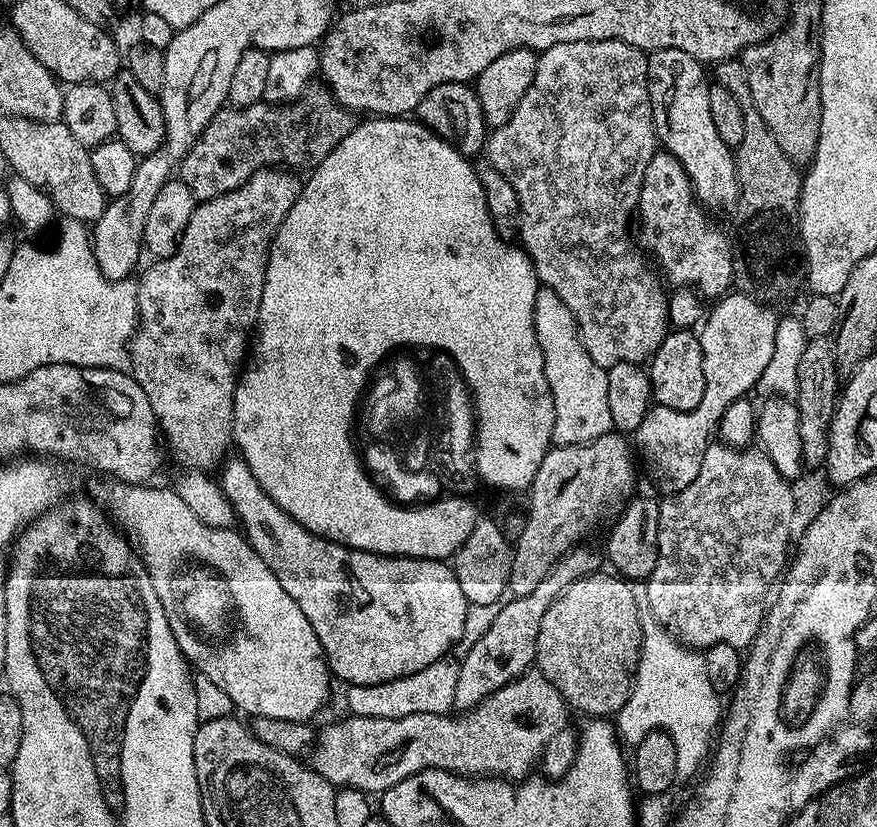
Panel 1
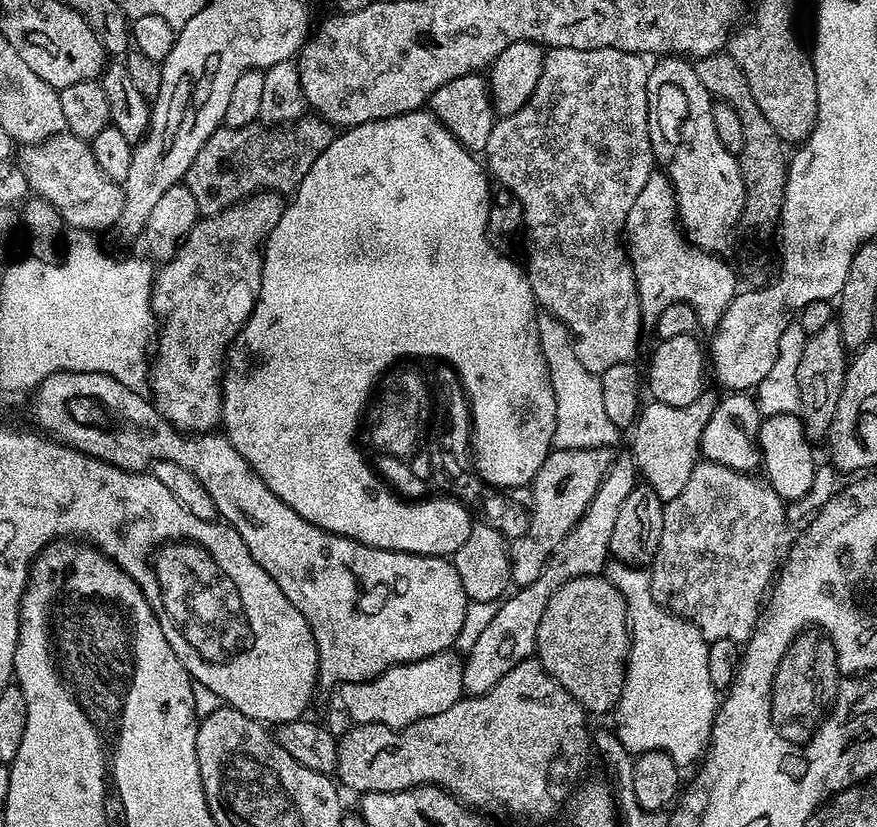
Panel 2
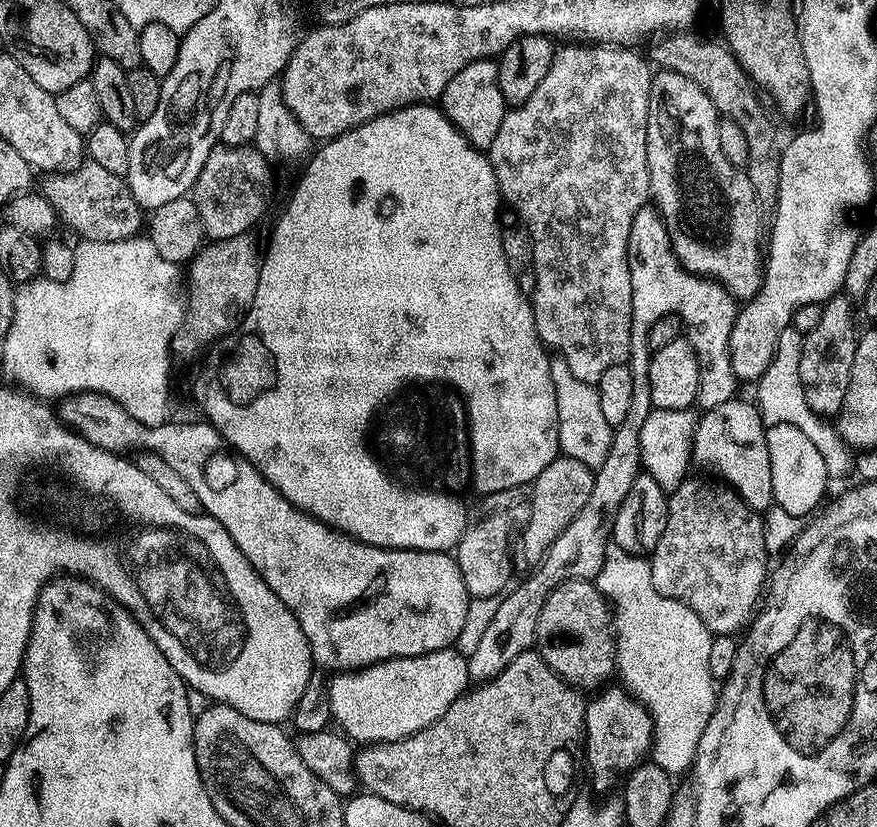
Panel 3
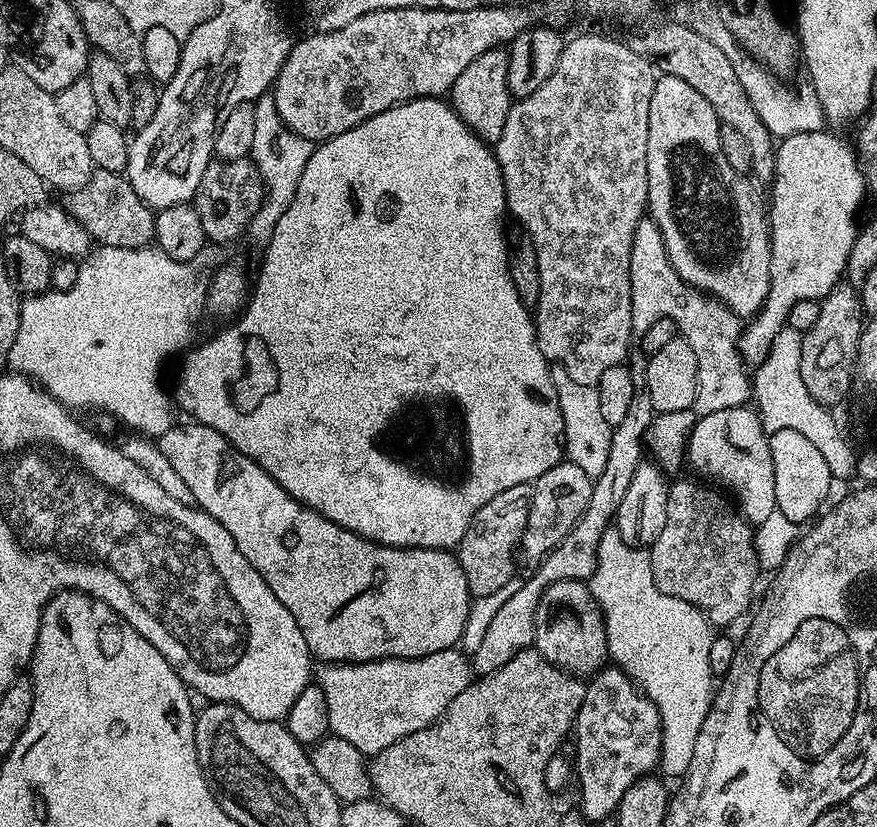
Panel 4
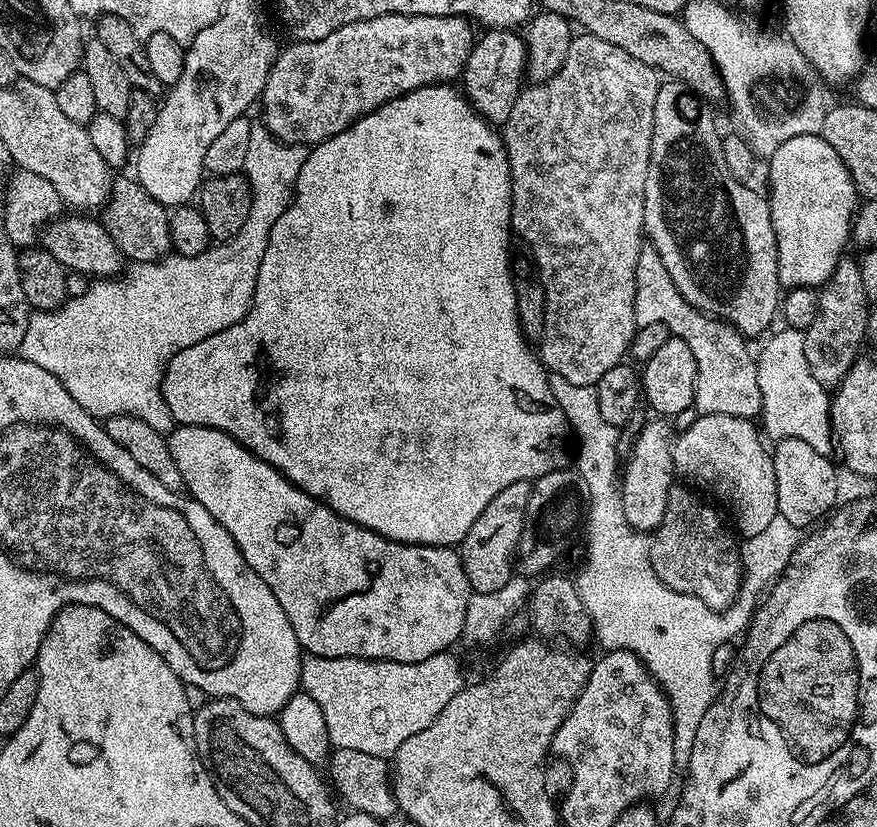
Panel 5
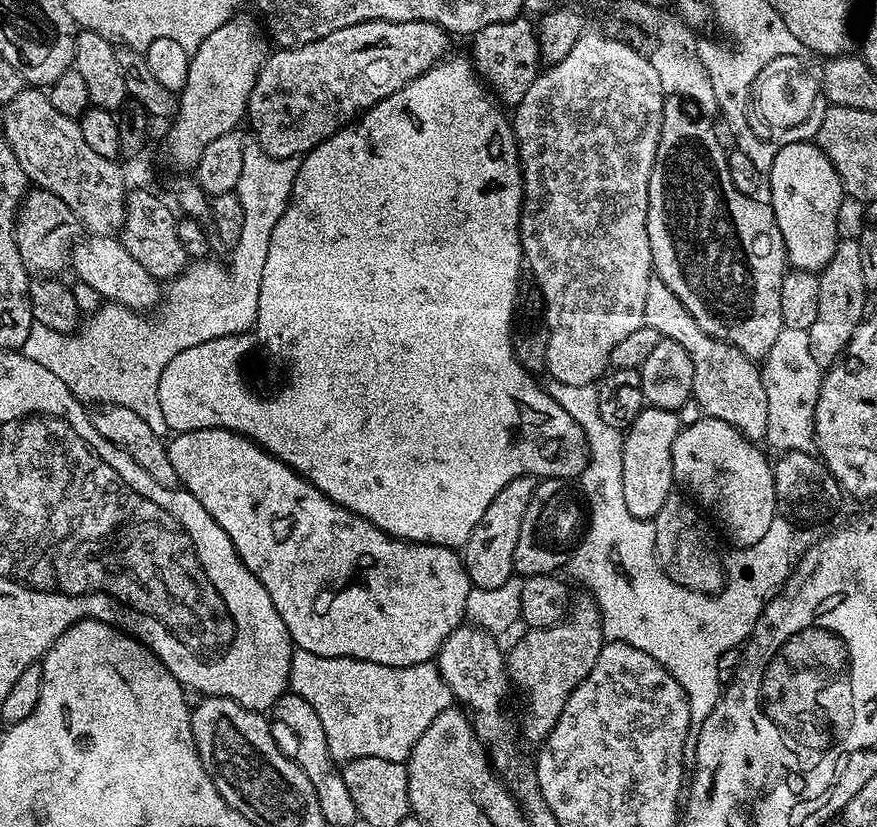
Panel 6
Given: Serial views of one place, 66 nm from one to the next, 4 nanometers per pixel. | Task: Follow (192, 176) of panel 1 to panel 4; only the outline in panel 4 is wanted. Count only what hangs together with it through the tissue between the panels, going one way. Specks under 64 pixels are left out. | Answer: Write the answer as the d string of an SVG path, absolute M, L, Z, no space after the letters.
M213 159L202 174L202 182L198 182L198 190L194 197L194 207L198 218L202 218L202 230L209 241L217 240L224 244L227 240L236 240L248 231L254 214L260 208L264 198L264 185L251 159L221 160Z

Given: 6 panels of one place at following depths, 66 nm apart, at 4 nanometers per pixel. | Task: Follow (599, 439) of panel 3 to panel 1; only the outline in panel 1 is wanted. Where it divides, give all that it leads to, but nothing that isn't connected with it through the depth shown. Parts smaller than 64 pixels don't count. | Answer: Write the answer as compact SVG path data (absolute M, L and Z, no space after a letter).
M541 287L534 302L534 330L538 334L538 346L542 350L546 382L554 398L554 430L552 444L585 444L594 438L602 438L613 431L610 418L610 402L606 402L608 369L598 366L584 353L576 320L562 298L556 292Z

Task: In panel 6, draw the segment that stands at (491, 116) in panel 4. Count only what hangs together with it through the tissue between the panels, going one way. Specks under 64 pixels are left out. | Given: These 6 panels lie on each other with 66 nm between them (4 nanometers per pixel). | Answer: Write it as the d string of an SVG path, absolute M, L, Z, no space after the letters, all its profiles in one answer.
M521 14L513 20L486 26L481 32L475 33L471 41L473 44L470 59L478 69L480 79L491 85L498 96L500 91L499 99L505 105L509 104L508 106L522 102L526 90L530 90L530 86L542 71L540 37L536 34L533 21L530 22L527 18L529 19L527 15Z

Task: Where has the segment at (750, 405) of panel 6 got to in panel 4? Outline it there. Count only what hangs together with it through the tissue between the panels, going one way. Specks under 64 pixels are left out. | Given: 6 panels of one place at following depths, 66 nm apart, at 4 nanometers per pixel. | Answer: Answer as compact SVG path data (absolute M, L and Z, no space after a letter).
M650 218L638 222L634 242L630 242L630 282L633 337L644 336L646 330L658 322L658 318L670 318L676 324L679 335L690 342L690 350L694 350L698 358L695 415L701 417L714 414L714 410L745 407L753 395L753 381L740 357L741 317L716 296L692 287L677 274L668 257L662 234Z

